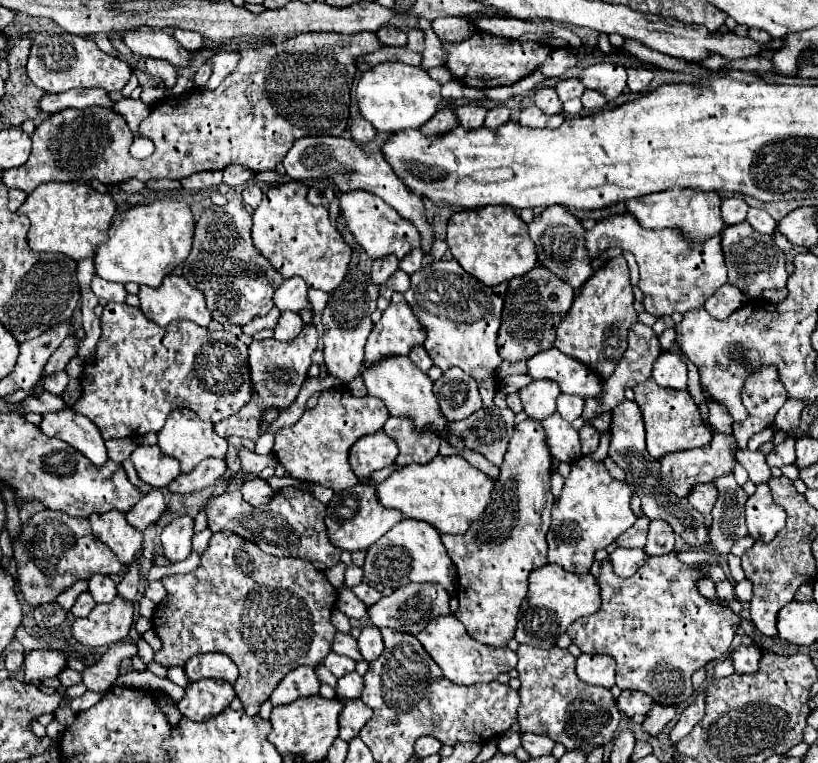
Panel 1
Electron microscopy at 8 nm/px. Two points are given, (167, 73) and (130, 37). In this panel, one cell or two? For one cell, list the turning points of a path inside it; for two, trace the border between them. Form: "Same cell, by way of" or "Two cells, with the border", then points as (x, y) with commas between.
Two cells, with the border (142, 60), (144, 58), (162, 59), (168, 61), (171, 65), (174, 65), (178, 70)

